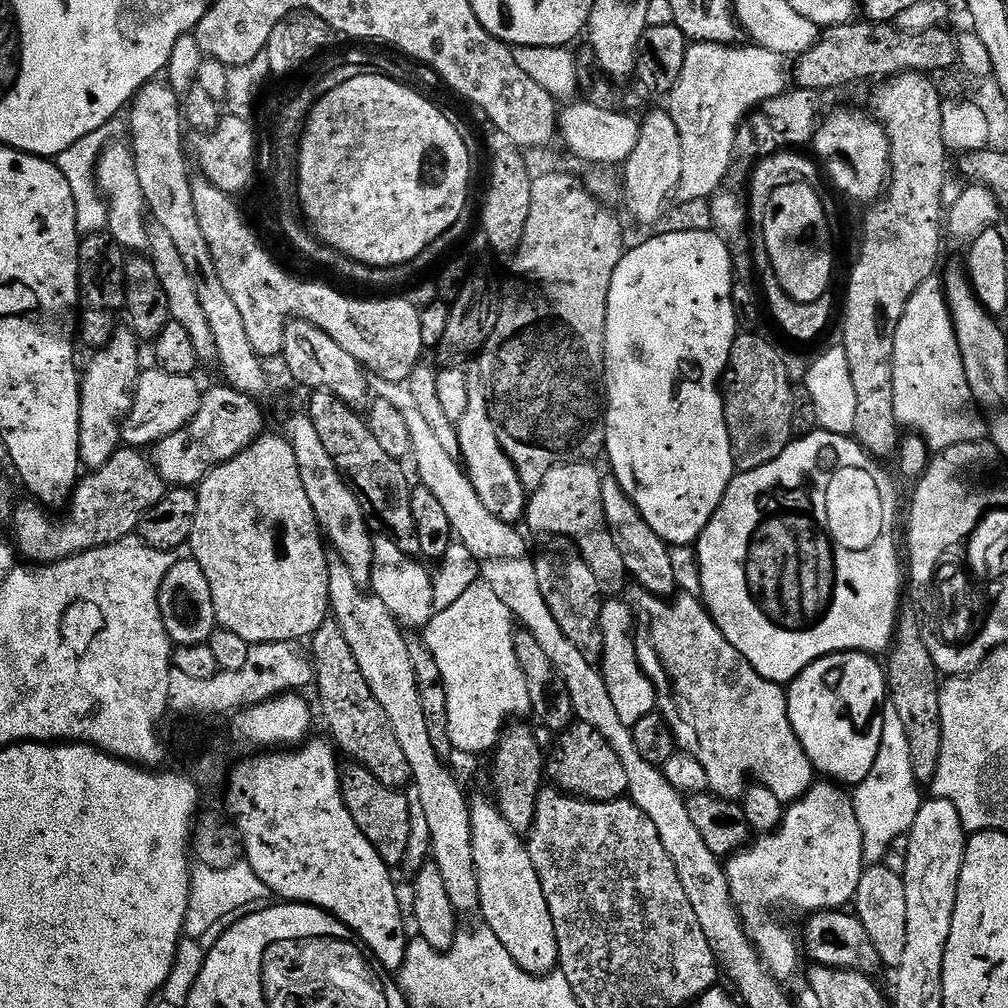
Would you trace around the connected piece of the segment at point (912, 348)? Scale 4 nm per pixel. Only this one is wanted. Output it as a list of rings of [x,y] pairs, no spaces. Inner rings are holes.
[[[939,275],[926,278],[926,282],[918,286],[906,302],[906,310],[894,334],[894,414],[897,424],[909,433],[921,436],[933,453],[945,452],[950,446],[959,444],[974,444],[986,436],[986,421],[970,390],[970,382],[966,382],[962,350],[958,350],[958,338],[948,309],[948,295]]]

